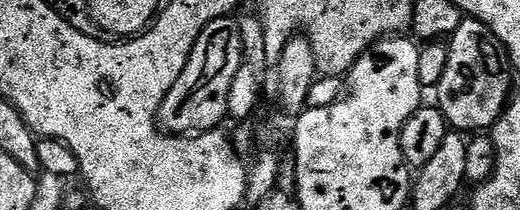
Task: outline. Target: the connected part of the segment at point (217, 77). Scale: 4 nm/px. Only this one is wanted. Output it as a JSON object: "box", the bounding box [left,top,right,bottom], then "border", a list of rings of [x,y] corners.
{"box":[156,16,244,136],"border":[[[227,16],[209,22],[200,32],[200,36],[188,56],[188,64],[184,68],[184,72],[178,77],[176,84],[172,84],[168,96],[164,96],[156,119],[159,127],[174,136],[205,134],[208,130],[218,130],[221,122],[227,121],[230,113],[230,93],[242,65],[244,65],[244,59],[237,21],[233,17]]]}

